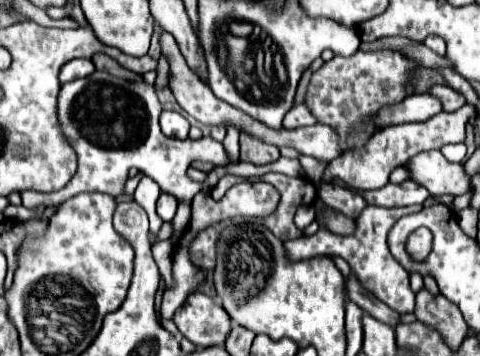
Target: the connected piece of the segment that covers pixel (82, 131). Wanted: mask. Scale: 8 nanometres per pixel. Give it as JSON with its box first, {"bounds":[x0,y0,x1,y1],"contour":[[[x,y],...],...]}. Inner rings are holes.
{"bounds":[23,71,227,207],"contour":[[[95,71],[89,77],[65,83],[59,93],[59,121],[67,139],[79,157],[79,167],[73,179],[59,191],[39,193],[23,191],[23,207],[37,207],[39,203],[61,205],[63,201],[79,193],[107,193],[111,197],[124,194],[129,169],[137,167],[147,177],[155,179],[159,187],[177,197],[179,201],[191,201],[202,191],[202,184],[187,176],[187,169],[197,159],[211,161],[215,165],[227,165],[227,153],[223,145],[211,137],[197,141],[169,139],[161,133],[159,118],[161,103],[153,85],[145,81],[121,81],[105,71]]]}

